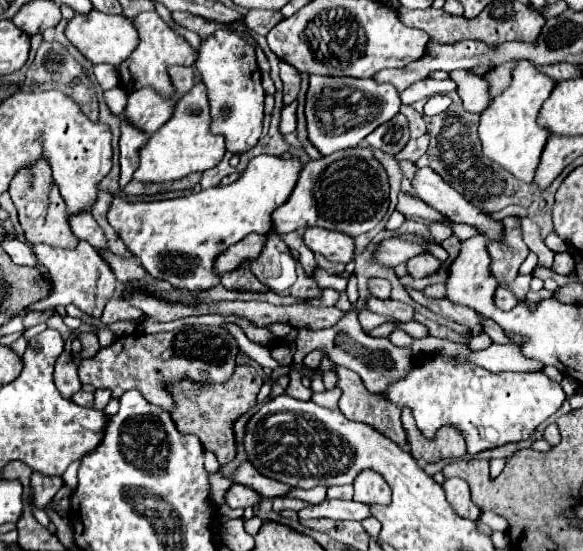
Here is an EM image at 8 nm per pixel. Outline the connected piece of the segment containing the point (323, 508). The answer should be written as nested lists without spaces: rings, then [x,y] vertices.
[[[325,500],[317,506],[307,506],[303,510],[299,510],[299,520],[309,520],[309,518],[335,518],[335,520],[365,520],[373,516],[369,506],[363,504],[355,504],[353,500],[345,502],[345,500]]]

